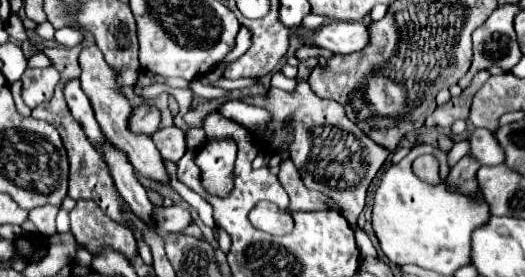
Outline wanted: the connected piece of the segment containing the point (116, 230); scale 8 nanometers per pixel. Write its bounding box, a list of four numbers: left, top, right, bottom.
[70,200,138,261]

